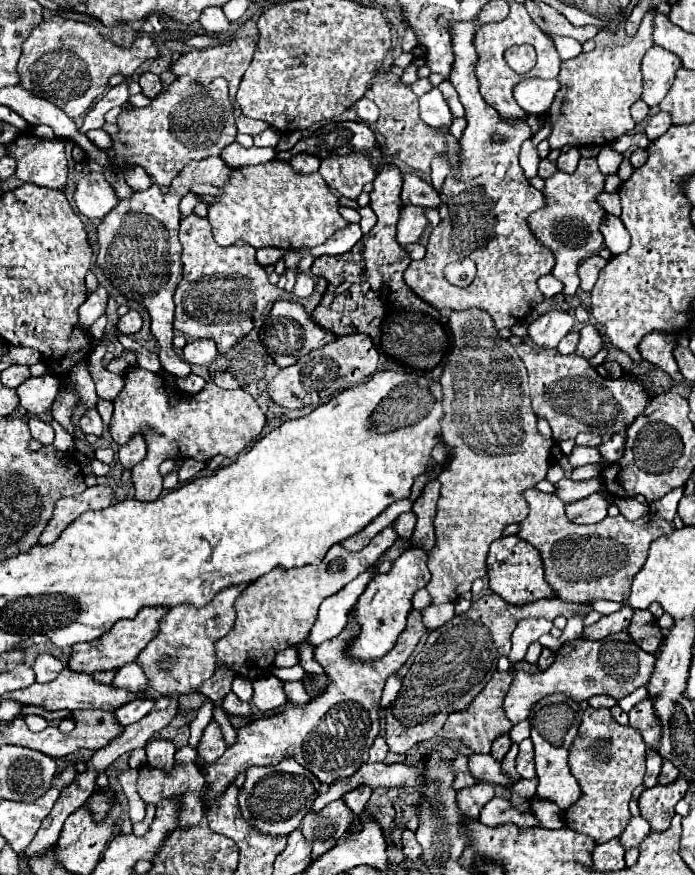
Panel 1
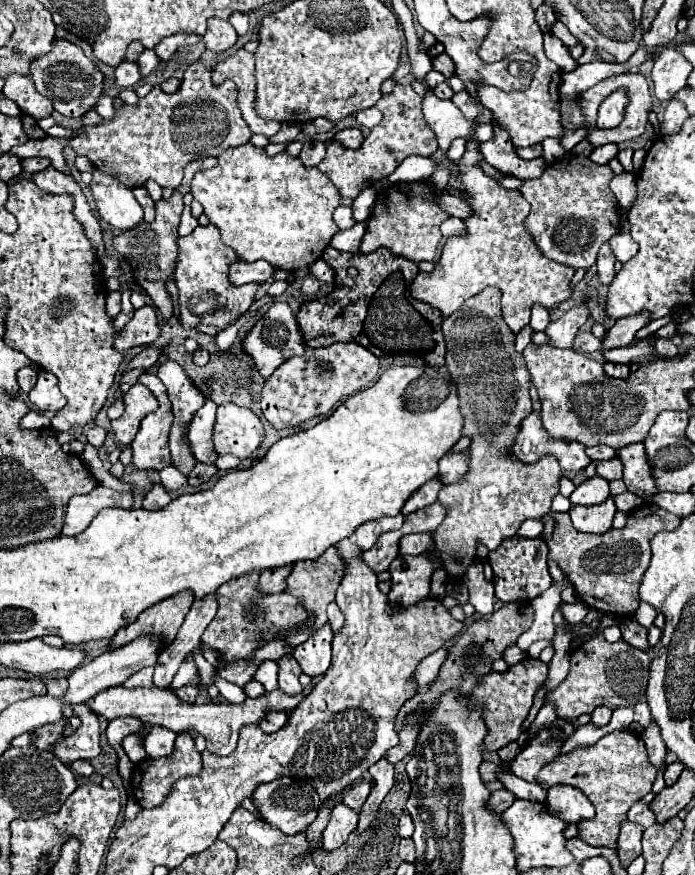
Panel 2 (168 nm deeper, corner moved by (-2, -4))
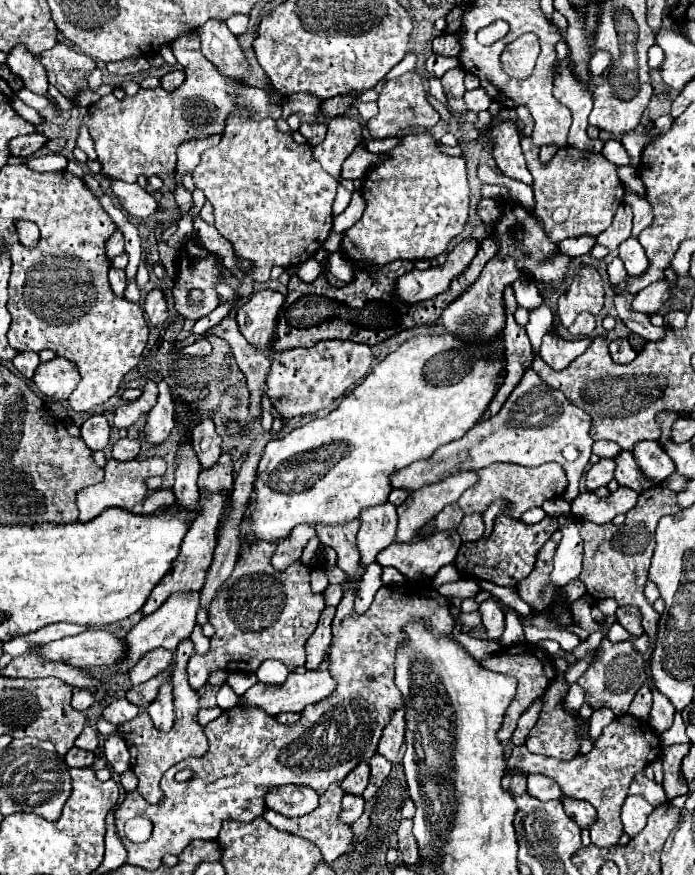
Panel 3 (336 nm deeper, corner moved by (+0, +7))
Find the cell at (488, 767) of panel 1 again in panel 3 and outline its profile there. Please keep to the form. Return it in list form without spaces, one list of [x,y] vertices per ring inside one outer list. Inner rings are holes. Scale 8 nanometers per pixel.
[[[542,774],[528,776],[528,794],[538,800],[560,800],[562,798],[560,786]]]

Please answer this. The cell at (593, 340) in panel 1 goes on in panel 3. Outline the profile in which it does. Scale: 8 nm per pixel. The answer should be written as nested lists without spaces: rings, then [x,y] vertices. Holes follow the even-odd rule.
[[[666,280],[664,282],[654,282],[648,288],[640,290],[632,298],[630,306],[632,306],[634,312],[644,312],[644,314],[652,316],[652,314],[656,314],[664,306],[664,302],[670,298],[670,294],[672,294],[670,292],[670,284]]]

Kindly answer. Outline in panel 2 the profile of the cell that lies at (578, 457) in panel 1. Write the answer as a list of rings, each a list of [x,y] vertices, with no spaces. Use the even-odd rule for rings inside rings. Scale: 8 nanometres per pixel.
[[[614,457],[612,461],[602,461],[598,463],[598,475],[602,475],[606,481],[616,481],[622,479],[622,461]]]

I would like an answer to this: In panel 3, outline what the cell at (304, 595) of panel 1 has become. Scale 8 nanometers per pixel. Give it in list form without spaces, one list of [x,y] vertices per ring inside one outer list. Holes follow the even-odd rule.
[[[460,472],[438,484],[410,492],[406,502],[398,506],[398,530],[394,542],[412,542],[424,524],[434,520],[444,506],[458,502],[462,492],[468,486],[474,486],[474,482],[476,472]]]

